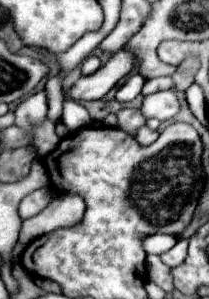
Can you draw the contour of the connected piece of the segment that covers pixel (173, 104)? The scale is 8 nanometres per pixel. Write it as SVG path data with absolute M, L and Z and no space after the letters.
M158 91L144 97L140 111L144 113L144 117L156 117L160 121L168 121L180 111L180 103L174 91Z

